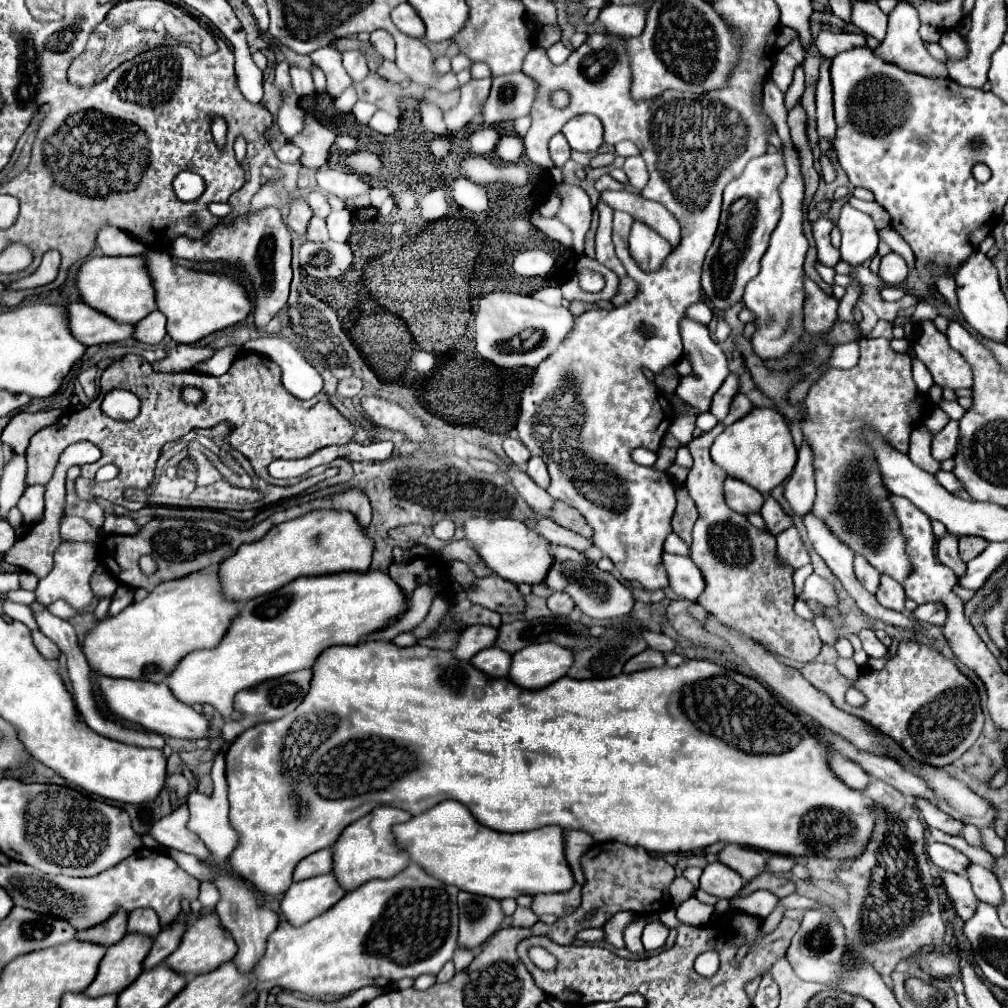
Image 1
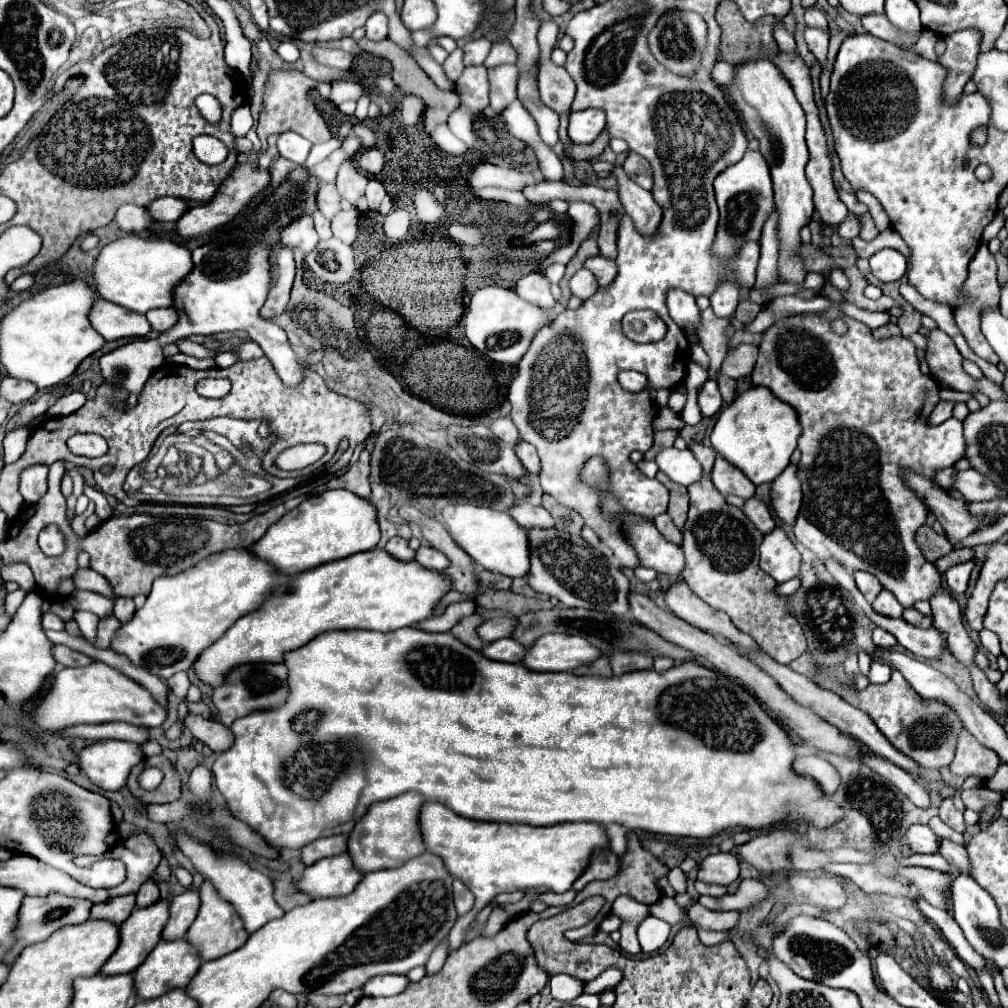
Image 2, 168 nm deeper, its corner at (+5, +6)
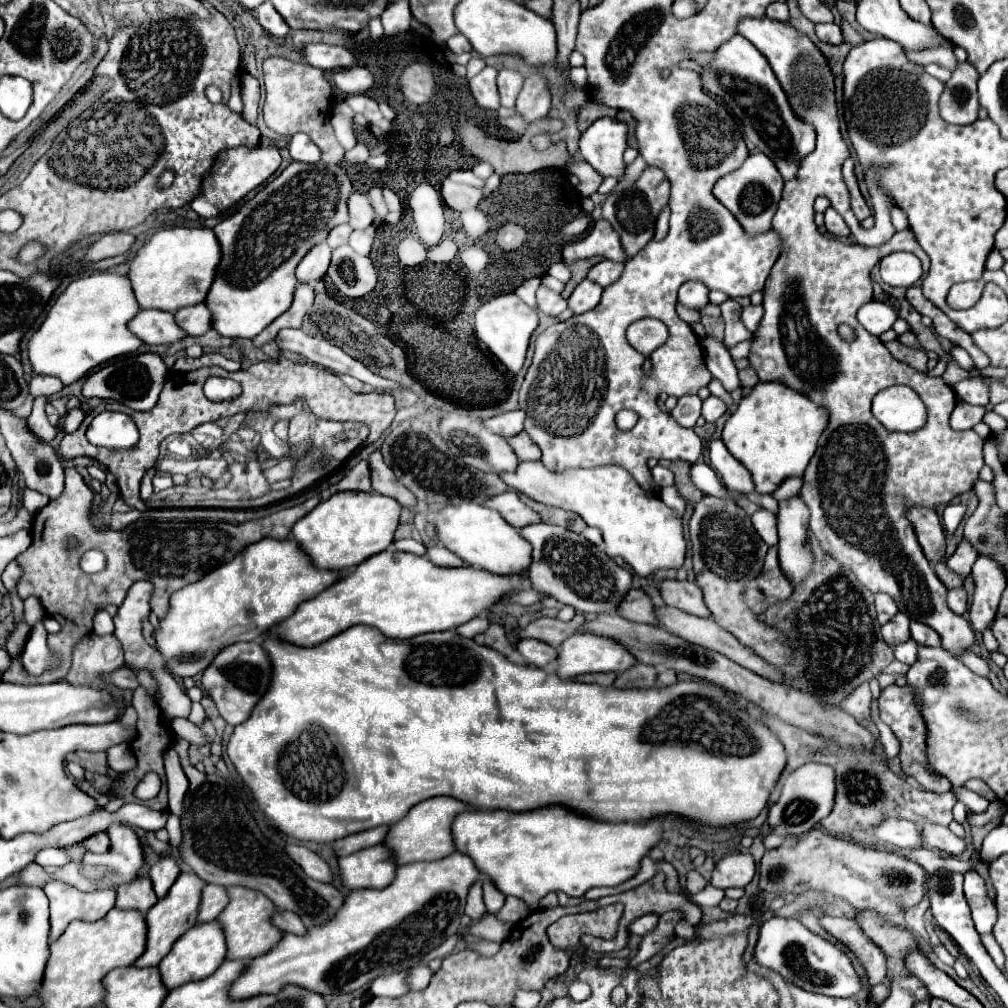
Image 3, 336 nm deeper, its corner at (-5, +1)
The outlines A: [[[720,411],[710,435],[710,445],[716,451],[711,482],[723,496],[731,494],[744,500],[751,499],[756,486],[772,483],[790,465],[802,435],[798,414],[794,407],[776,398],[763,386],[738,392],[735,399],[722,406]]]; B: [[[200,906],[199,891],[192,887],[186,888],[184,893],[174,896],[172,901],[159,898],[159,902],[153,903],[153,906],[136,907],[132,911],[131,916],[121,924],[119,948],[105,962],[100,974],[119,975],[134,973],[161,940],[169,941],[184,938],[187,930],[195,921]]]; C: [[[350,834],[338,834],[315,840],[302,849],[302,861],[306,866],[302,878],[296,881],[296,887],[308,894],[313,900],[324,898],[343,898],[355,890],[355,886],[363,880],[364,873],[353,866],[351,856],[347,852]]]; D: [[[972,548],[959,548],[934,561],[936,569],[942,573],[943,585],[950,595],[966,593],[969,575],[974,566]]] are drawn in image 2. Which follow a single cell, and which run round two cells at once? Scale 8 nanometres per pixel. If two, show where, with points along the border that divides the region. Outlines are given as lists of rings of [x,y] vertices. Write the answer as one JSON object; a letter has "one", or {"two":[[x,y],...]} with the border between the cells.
{"A":{"two":[[716,454],[721,454],[734,464],[755,486]]},"B":{"two":[[172,901],[169,904],[168,918],[162,928],[162,939]]},"C":{"two":[[346,852],[319,858],[306,866]]},"D":{"two":[[972,560],[954,564],[942,574]]}}

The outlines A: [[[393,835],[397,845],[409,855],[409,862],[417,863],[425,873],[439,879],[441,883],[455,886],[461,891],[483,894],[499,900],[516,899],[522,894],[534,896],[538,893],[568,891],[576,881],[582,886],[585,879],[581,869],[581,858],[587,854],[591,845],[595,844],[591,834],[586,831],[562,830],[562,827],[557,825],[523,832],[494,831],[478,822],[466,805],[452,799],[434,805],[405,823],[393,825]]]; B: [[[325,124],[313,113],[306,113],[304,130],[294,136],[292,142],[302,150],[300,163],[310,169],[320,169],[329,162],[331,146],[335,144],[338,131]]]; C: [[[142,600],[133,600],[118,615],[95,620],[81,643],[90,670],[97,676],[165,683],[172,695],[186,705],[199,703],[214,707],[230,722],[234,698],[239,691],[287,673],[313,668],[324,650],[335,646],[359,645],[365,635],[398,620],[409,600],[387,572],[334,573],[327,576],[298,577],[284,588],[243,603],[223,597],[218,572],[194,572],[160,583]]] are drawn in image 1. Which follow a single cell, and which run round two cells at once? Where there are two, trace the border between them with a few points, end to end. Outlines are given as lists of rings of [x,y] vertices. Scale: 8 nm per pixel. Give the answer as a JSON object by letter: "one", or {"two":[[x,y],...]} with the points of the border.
{"A":{"two":[[565,830],[563,833],[564,857],[576,880]]},"B":"one","C":{"two":[[242,603],[219,642],[211,648],[196,649],[188,652],[175,665],[167,683]]}}

